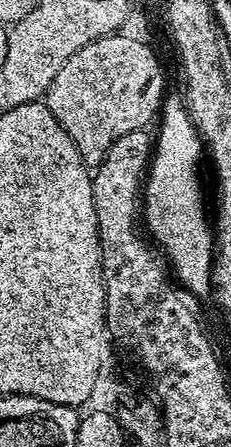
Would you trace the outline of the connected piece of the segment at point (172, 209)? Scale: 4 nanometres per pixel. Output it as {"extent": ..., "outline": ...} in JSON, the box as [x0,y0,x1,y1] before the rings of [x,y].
{"extent":[145,92,215,297],"outline":[[[168,92],[164,96],[158,123],[159,133],[152,157],[154,151],[155,155],[145,187],[145,219],[158,241],[156,244],[167,249],[178,282],[192,296],[209,297],[213,291],[215,233],[204,203],[202,167],[203,163],[205,167],[205,148],[180,92]]]}

